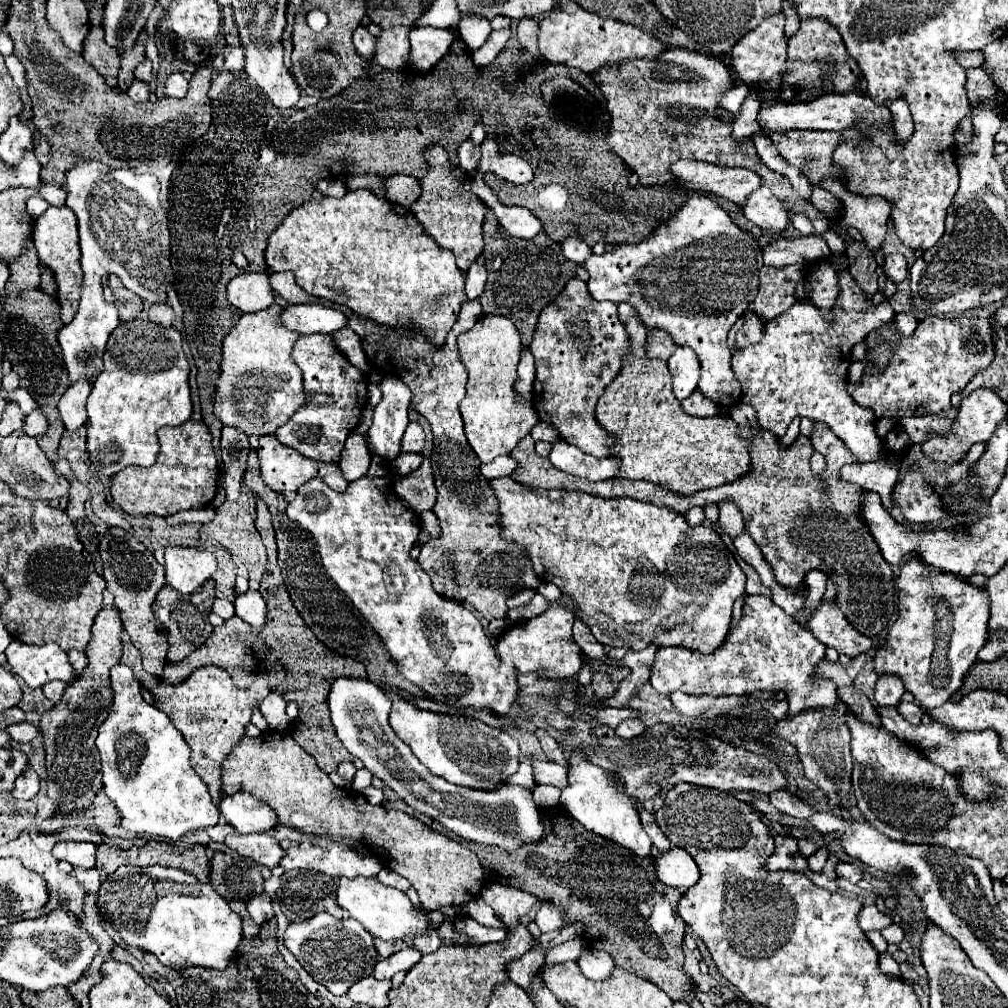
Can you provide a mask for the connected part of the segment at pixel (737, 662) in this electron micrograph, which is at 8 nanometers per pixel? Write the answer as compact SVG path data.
M747 595L741 621L711 655L687 647L661 647L655 653L651 685L663 695L671 695L673 691L687 695L739 695L765 691L767 685L769 693L785 693L789 715L799 715L809 709L835 707L841 703L837 685L815 675L823 657L825 645L781 607L775 607L771 597Z

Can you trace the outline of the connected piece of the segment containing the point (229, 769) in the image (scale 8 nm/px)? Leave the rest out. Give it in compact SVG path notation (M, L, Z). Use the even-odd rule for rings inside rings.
M265 731L257 739L243 737L223 761L221 783L225 797L243 791L267 803L277 815L277 825L295 827L313 835L347 837L369 845L367 849L379 861L385 861L383 865L387 869L403 875L417 889L419 901L427 911L469 903L485 887L485 873L473 851L439 835L403 811L389 811L381 805L367 803L367 799L357 803L359 795L351 789L335 787L327 773L319 769L315 759L289 733Z

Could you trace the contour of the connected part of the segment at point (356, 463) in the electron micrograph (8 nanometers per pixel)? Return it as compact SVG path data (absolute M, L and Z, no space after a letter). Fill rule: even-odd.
M351 433L341 451L341 471L347 481L355 481L367 473L371 465L371 455L367 449L367 441L359 433Z

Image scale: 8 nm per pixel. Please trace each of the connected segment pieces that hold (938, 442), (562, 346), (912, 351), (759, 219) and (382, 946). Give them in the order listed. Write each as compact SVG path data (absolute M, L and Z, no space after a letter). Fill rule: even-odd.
M977 389L973 391L967 399L963 399L961 403L961 411L949 431L949 437L937 437L931 435L931 439L927 439L923 443L923 451L925 455L929 455L935 463L955 463L959 461L973 443L977 441L989 441L991 435L997 431L999 423L1005 419L1007 415L1007 405L989 389Z
M575 277L567 281L563 295L541 311L529 349L537 365L533 405L539 419L557 427L561 439L579 447L583 453L605 457L607 445L615 445L615 435L607 435L607 431L593 421L593 409L629 355L629 335L617 315L617 305L591 299L587 283Z
M929 315L923 317L913 335L899 339L895 351L891 351L891 363L883 375L871 375L853 393L853 399L875 411L877 419L905 419L911 415L927 415L947 411L951 397L959 393L975 373L987 369L993 361L991 327L985 317L951 317Z
M767 185L759 187L757 191L753 191L747 199L747 205L743 207L745 217L755 223L763 231L765 235L773 235L785 229L787 225L787 209L783 207L783 203L771 193L771 189ZM773 231L773 233L769 233Z
M375 939L375 949L383 957L389 957L389 955L393 955L399 949L405 949L405 947L409 947L409 943L405 943L403 939L401 941L381 941L381 939Z

